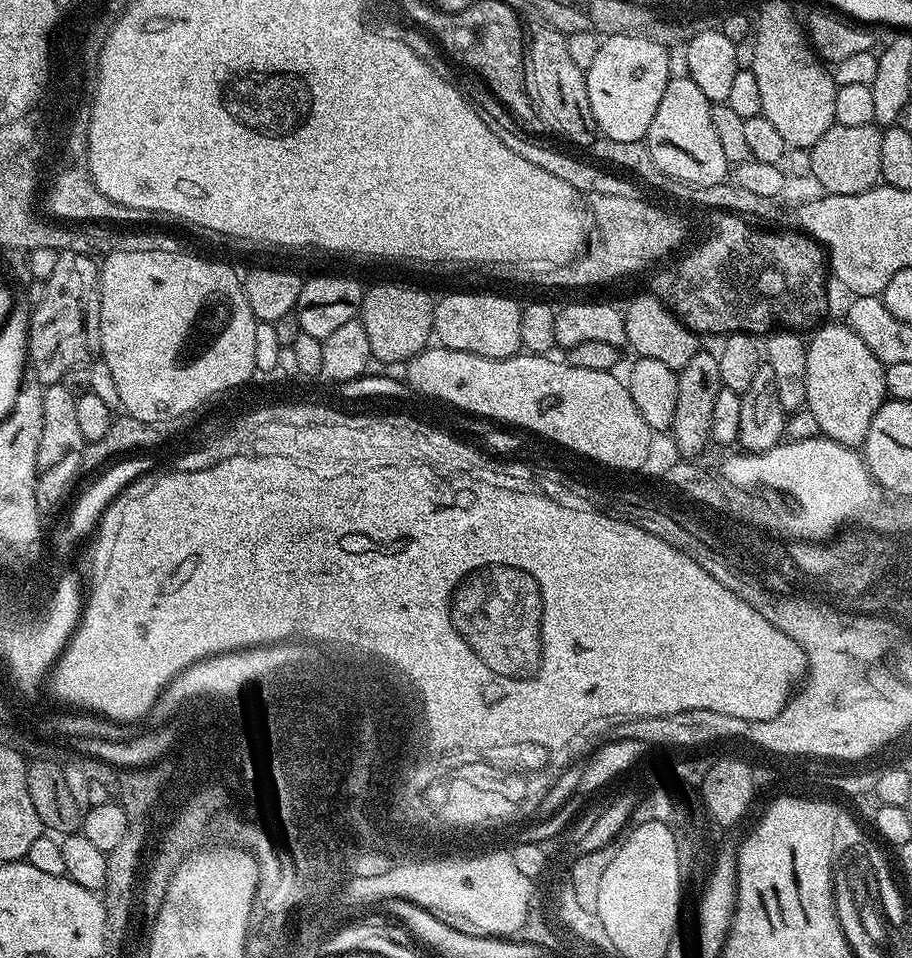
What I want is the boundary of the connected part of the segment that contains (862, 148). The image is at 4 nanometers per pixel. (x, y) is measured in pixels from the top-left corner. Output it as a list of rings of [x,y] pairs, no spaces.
[[[875,123],[866,126],[842,126],[833,124],[822,138],[810,149],[811,179],[824,187],[825,193],[833,196],[862,194],[881,183],[882,131]]]

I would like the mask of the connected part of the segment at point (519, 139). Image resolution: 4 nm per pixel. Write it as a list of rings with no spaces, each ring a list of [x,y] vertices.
[[[483,94],[477,100],[474,100],[476,113],[482,118],[482,122],[486,122],[486,126],[490,126],[490,130],[494,134],[498,134],[498,138],[502,138],[502,142],[506,142],[506,146],[510,146],[510,150],[514,150],[514,154],[522,154],[522,158],[526,158],[526,162],[534,162],[534,166],[542,166],[542,170],[546,170],[546,174],[554,174],[554,178],[562,178],[562,182],[570,182],[570,186],[574,186],[574,190],[581,194],[591,194],[592,196],[605,196],[606,194],[619,194],[621,198],[634,198],[638,194],[638,188],[631,184],[631,179],[623,180],[615,171],[609,170],[607,167],[601,166],[599,163],[591,162],[587,164],[584,160],[579,160],[576,156],[571,156],[568,152],[559,152],[556,148],[547,148],[544,144],[531,144],[524,136],[519,136],[506,121],[500,117],[502,108],[499,103],[491,95]]]

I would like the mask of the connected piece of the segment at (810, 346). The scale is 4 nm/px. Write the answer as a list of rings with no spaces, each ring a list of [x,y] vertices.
[[[824,322],[812,333],[812,341],[807,341],[806,354],[806,411],[814,414],[820,427],[820,435],[829,440],[844,444],[847,448],[859,449],[866,438],[866,430],[870,430],[870,422],[874,422],[874,414],[884,405],[886,393],[884,391],[884,369],[886,365],[874,353],[870,346],[854,334],[847,323],[828,324]]]

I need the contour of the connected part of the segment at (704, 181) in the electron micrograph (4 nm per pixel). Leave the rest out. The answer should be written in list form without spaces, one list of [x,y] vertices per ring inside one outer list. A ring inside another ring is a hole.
[[[688,75],[669,79],[666,90],[662,90],[662,102],[654,110],[654,122],[646,143],[654,166],[670,178],[698,186],[714,186],[729,179],[730,165],[726,154],[722,154],[722,145],[718,142],[718,133],[714,131],[712,117],[713,101],[698,90],[698,86]]]

